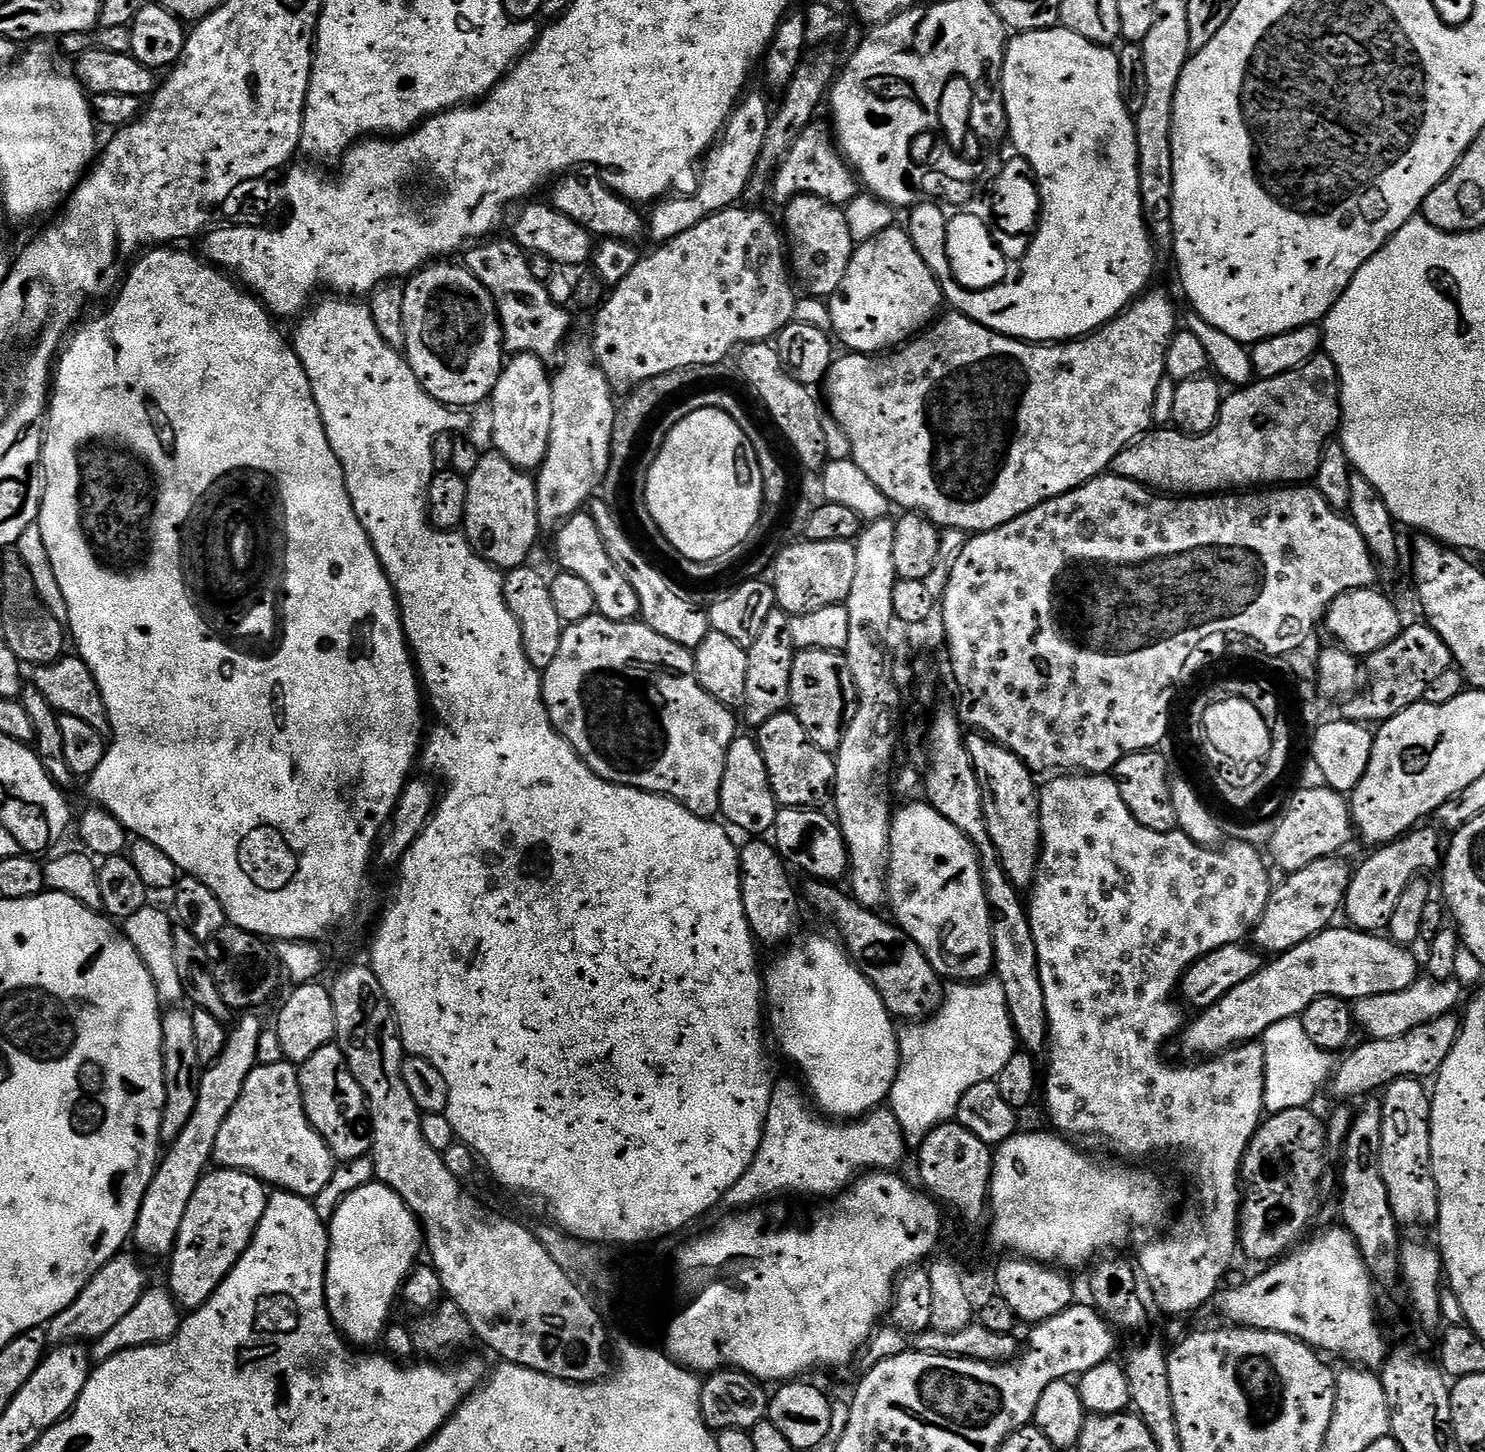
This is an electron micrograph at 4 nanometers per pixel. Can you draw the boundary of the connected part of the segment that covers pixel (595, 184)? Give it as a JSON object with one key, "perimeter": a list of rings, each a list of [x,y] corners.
{"perimeter":[[[581,166],[565,172],[555,181],[554,187],[550,197],[552,207],[566,214],[566,218],[574,218],[574,222],[581,224],[593,237],[622,240],[636,246],[646,236],[645,213],[643,216],[633,201],[624,199],[610,188],[607,179],[595,167]]]}

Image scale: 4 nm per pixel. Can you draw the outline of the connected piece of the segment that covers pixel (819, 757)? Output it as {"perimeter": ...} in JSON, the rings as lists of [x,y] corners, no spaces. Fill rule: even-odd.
{"perimeter":[[[790,710],[774,714],[770,722],[759,725],[754,739],[762,750],[762,762],[766,762],[766,774],[774,790],[777,805],[785,808],[820,808],[833,799],[836,780],[836,762],[829,753],[818,750],[806,734],[806,726]]]}

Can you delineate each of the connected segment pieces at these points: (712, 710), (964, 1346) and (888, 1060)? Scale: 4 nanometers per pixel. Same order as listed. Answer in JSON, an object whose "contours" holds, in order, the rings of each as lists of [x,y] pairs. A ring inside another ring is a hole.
{"contours":[[[[594,614],[582,622],[565,627],[562,634],[562,646],[558,646],[558,655],[554,657],[554,662],[550,662],[548,668],[543,669],[542,691],[550,722],[568,741],[569,746],[576,751],[576,755],[584,759],[586,766],[590,766],[594,774],[598,774],[603,780],[610,781],[611,784],[625,784],[631,788],[639,788],[642,792],[656,792],[660,796],[669,796],[686,810],[693,812],[695,816],[701,816],[703,820],[720,816],[720,791],[722,790],[722,774],[726,770],[726,754],[730,750],[732,741],[738,735],[738,729],[736,729],[736,720],[732,717],[735,716],[733,709],[710,698],[710,694],[702,690],[694,670],[694,655],[689,649],[670,642],[670,638],[662,638],[662,634],[654,634],[654,630],[650,630],[643,622],[611,620]]],[[[973,1322],[966,1326],[966,1330],[958,1330],[958,1334],[942,1334],[941,1332],[927,1331],[920,1332],[917,1336],[905,1336],[894,1326],[877,1327],[872,1333],[871,1340],[866,1345],[869,1361],[885,1360],[894,1358],[898,1354],[911,1351],[914,1352],[933,1352],[936,1356],[957,1356],[963,1360],[977,1360],[987,1364],[1006,1364],[1015,1360],[1018,1356],[1018,1347],[1016,1348],[1016,1336],[1012,1334],[994,1334],[994,1330],[986,1330],[978,1322]]],[[[808,936],[801,944],[793,943],[785,956],[780,956],[773,962],[772,968],[764,968],[762,979],[764,982],[764,1002],[766,1005],[766,1024],[770,1029],[770,1036],[780,1043],[780,1048],[784,1051],[784,1056],[793,1064],[794,1067],[800,1068],[799,1075],[802,1077],[803,1083],[806,1085],[807,1091],[810,1093],[811,1099],[814,1101],[815,1107],[819,1109],[823,1115],[829,1118],[839,1118],[841,1121],[848,1122],[853,1118],[863,1118],[869,1112],[877,1111],[881,1107],[880,1104],[889,1099],[892,1094],[892,1087],[896,1081],[896,1075],[900,1069],[900,1042],[898,1039],[898,1028],[894,1023],[894,1018],[886,1010],[886,1006],[882,1002],[882,998],[878,994],[878,990],[874,990],[872,983],[860,973],[859,967],[855,960],[848,955],[843,944],[839,939],[827,940],[824,936]]]]}

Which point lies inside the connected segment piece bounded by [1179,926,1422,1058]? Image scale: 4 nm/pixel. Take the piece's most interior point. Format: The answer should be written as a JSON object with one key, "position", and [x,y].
{"position":[1341,962]}

